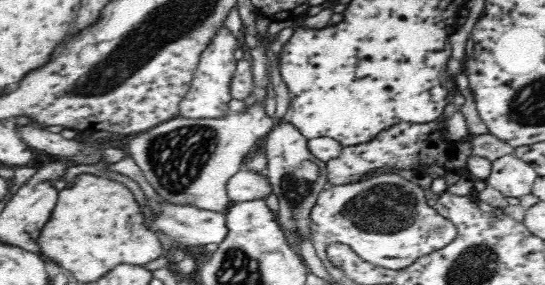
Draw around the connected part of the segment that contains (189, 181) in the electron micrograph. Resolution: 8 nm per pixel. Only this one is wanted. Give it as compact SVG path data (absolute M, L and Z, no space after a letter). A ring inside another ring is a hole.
M259 17L259 24L254 34L263 41L263 45L251 50L254 91L244 102L250 104L246 114L230 115L225 119L185 119L180 116L160 123L134 138L126 153L138 163L146 181L154 187L163 203L169 205L189 205L204 211L226 212L232 205L226 185L228 180L242 166L240 162L254 143L266 136L275 126L276 121L264 112L266 73L269 70L270 52L267 46L267 29L273 24L264 17Z

